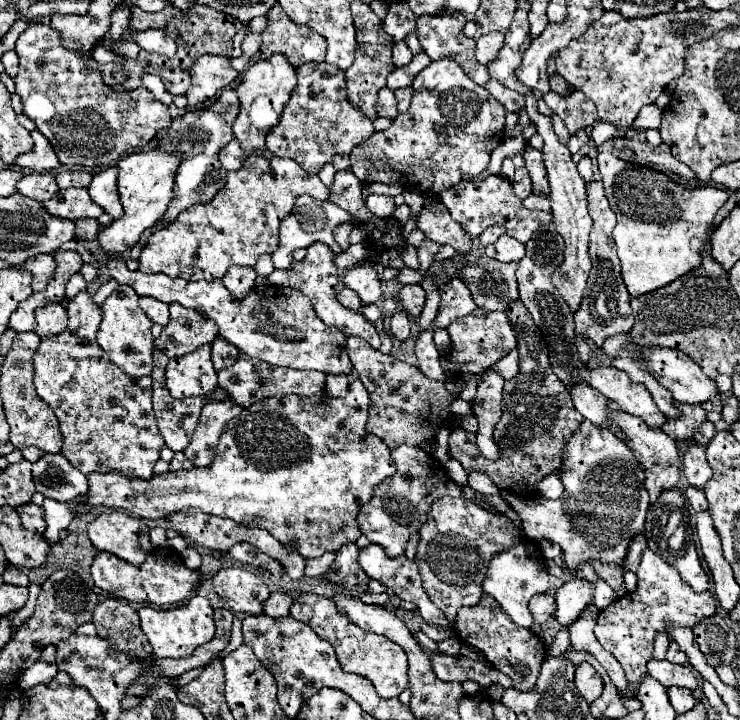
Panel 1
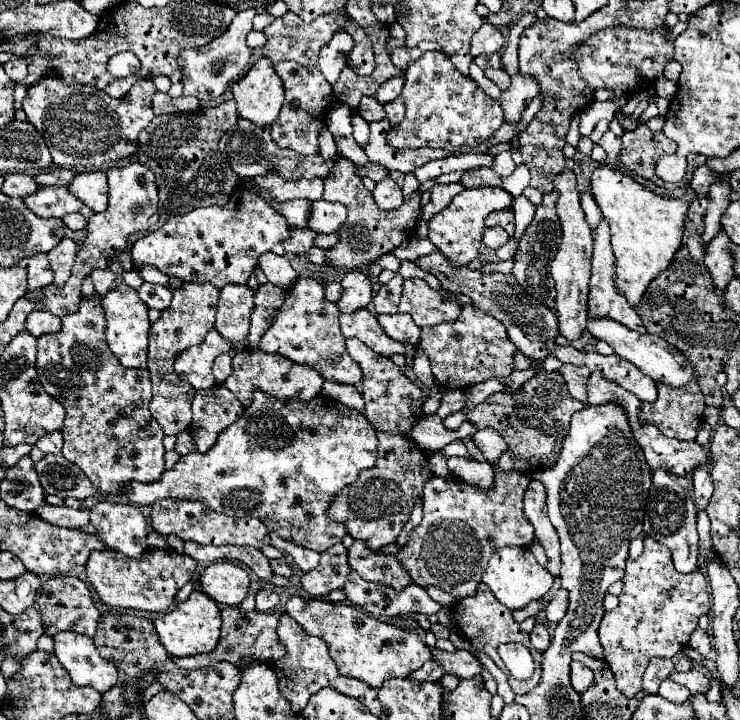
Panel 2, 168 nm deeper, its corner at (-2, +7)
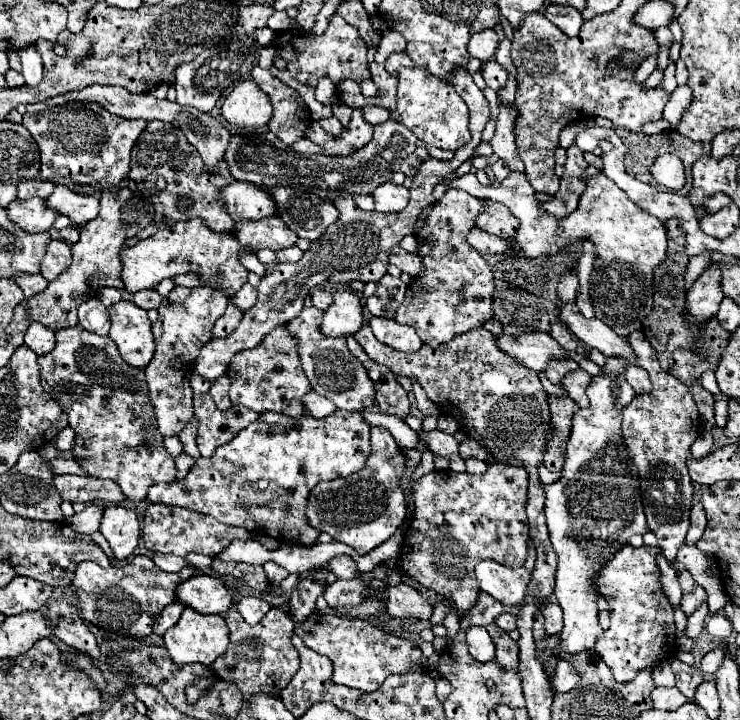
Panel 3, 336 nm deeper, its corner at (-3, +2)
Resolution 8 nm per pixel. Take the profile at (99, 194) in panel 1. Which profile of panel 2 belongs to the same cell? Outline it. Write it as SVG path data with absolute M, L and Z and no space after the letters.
M86 171L78 173L70 183L68 191L78 197L86 207L90 207L94 213L106 211L106 173L104 171Z

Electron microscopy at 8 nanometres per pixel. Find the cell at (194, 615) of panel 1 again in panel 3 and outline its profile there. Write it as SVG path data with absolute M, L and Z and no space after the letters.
M185 608L179 622L169 628L163 636L165 646L169 650L169 656L175 664L189 664L189 662L201 662L205 666L211 666L217 656L221 656L227 650L229 644L229 630L225 626L223 616L215 614L199 614L197 610Z

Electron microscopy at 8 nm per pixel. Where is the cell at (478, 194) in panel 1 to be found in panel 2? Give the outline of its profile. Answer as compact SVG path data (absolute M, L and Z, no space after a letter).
M478 167L474 171L466 171L460 179L460 183L466 187L466 189L472 189L472 187L496 187L500 181L500 175L494 173L494 169L490 167Z

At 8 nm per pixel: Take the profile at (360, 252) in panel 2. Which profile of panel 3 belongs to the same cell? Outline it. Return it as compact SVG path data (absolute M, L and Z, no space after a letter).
M455 70L455 80L451 80L451 84L455 86L455 90L461 94L461 98L465 100L465 104L469 106L469 122L471 122L471 142L463 148L459 148L455 152L455 158L451 162L445 160L427 160L421 164L419 172L413 176L413 186L411 186L411 200L407 204L407 208L403 208L397 214L381 214L381 212L365 212L361 208L357 208L355 200L351 194L341 194L337 198L333 198L331 202L337 206L339 210L339 220L329 226L325 230L325 234L315 240L311 244L311 250L305 252L303 260L297 264L277 264L275 268L271 268L267 272L267 276L261 278L261 284L257 286L259 292L259 300L253 308L249 308L239 326L235 328L233 334L225 336L225 338L211 338L203 348L201 354L197 356L195 364L193 364L193 374L201 376L209 382L213 382L215 378L219 378L221 374L225 374L231 358L247 348L255 348L259 346L259 342L263 342L263 338L275 330L277 326L283 326L287 322L291 322L291 318L295 318L301 308L303 308L303 298L309 294L309 290L321 282L331 281L334 283L349 284L351 280L361 280L361 282L379 282L385 272L387 272L387 264L389 264L389 254L391 248L397 246L407 234L413 234L413 224L417 220L417 214L433 204L433 188L451 172L455 172L465 160L469 160L473 156L473 150L479 146L481 142L481 132L489 120L489 102L483 96L483 92L475 86L473 78L467 74L467 70Z

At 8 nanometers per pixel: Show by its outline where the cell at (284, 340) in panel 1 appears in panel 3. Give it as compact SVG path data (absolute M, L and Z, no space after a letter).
M307 296L301 314L285 326L287 332L297 338L299 360L311 382L311 388L317 394L333 400L335 406L341 410L357 412L357 410L369 408L375 400L375 388L373 388L371 378L367 376L367 370L361 366L361 362L355 356L351 356L345 344L345 338L327 338L325 334L319 334L321 318L323 318L323 312L315 308L311 298Z

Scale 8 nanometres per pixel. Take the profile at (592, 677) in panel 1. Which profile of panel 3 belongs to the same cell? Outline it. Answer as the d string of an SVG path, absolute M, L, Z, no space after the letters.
M567 660L559 662L557 664L557 670L555 670L555 678L553 678L553 688L557 692L569 692L577 684L579 684L577 670L573 670L573 666Z

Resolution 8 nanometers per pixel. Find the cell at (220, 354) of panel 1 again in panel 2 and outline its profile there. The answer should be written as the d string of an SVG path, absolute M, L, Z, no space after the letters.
M224 353L222 357L218 357L218 361L214 361L212 373L214 373L216 385L224 385L224 381L230 377L230 373L232 373L232 363L230 361L232 361L230 353Z

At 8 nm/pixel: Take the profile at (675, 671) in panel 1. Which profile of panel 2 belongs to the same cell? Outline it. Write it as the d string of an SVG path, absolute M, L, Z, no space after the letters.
M692 669L690 673L672 673L672 679L684 687L688 687L688 691L692 695L706 695L710 689L710 679L700 673L698 669Z

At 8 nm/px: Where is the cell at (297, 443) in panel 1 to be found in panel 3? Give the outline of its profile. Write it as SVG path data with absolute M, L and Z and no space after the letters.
M335 410L327 418L311 418L309 414L301 418L291 418L277 412L263 412L231 442L219 446L211 458L197 458L197 462L183 480L151 486L147 498L153 504L161 502L169 506L183 506L201 514L211 514L215 520L223 524L243 526L263 536L269 534L279 542L313 546L321 532L307 522L307 494L315 488L317 482L329 482L359 472L367 464L369 452L369 426L359 412Z

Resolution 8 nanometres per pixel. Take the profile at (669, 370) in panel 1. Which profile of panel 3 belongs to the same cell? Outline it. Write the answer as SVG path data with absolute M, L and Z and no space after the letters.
M567 304L561 310L561 318L567 324L567 328L589 348L597 348L605 356L615 358L627 358L629 364L635 362L635 352L631 350L631 344L627 338L619 338L605 322L599 322L597 318L585 318L575 304Z

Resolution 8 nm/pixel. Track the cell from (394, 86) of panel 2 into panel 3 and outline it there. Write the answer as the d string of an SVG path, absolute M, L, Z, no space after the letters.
M365 106L363 114L365 114L365 120L371 122L373 126L385 122L391 116L391 112L387 108L383 108L383 106Z

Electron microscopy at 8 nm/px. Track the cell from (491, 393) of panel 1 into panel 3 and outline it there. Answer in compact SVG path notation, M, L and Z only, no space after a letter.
M495 462L489 464L487 472L481 476L437 470L413 482L413 496L415 496L415 518L405 532L405 540L395 568L405 576L415 578L421 586L449 596L455 602L459 616L477 602L479 586L475 578L475 566L479 564L479 560L495 560L506 566L525 564L529 552L529 524L525 514L525 500L527 500L525 468L511 468L507 464Z

